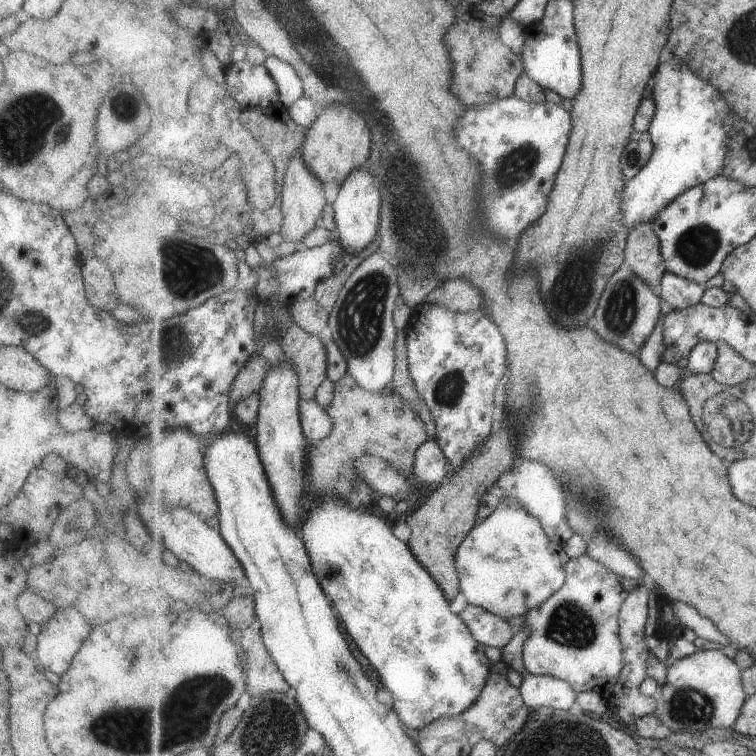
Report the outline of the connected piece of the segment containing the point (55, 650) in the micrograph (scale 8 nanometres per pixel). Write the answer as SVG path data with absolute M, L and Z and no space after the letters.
M55 609L51 618L40 625L34 661L46 671L64 674L90 630L74 609Z

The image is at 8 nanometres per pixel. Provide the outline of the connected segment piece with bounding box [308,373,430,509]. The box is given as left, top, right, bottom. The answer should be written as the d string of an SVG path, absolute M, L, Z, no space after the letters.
M347 373L344 378L335 383L335 391L333 403L326 409L334 421L334 432L323 442L311 443L308 462L308 488L311 488L311 492L315 496L319 496L319 500L328 495L334 495L337 499L344 501L350 508L363 509L372 504L370 501L371 489L356 474L354 461L364 455L382 457L399 474L405 476L405 480L412 480L415 478L414 463L417 450L425 442L428 442L430 437L421 418L410 408L408 403L405 403L405 400L402 400L400 395L394 392L391 384L384 392L370 394L361 389Z

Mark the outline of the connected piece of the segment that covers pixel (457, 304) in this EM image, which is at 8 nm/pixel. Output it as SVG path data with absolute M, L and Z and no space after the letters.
M460 277L449 279L429 296L425 302L440 305L456 312L468 312L483 308L483 290Z

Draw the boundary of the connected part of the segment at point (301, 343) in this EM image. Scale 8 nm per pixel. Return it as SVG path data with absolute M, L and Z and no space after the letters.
M300 325L291 328L279 344L294 362L300 375L300 398L316 399L321 384L328 380L328 349L319 336L310 334Z

